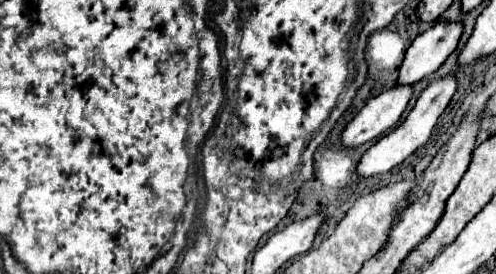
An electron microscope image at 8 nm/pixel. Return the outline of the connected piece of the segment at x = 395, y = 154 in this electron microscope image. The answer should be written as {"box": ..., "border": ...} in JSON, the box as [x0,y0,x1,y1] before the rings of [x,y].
{"box":[357,77,457,179],"border":[[[443,77],[439,81],[431,81],[431,85],[419,95],[419,99],[415,103],[413,111],[409,113],[409,117],[399,127],[395,127],[393,131],[389,131],[381,141],[377,141],[373,147],[369,147],[363,153],[363,157],[361,157],[359,165],[357,165],[357,175],[367,179],[367,177],[375,177],[379,173],[389,173],[393,167],[397,167],[409,155],[413,155],[421,145],[425,145],[429,141],[435,125],[437,125],[439,115],[445,111],[447,103],[451,101],[455,89],[457,89],[457,83],[455,83],[453,77]]]}

